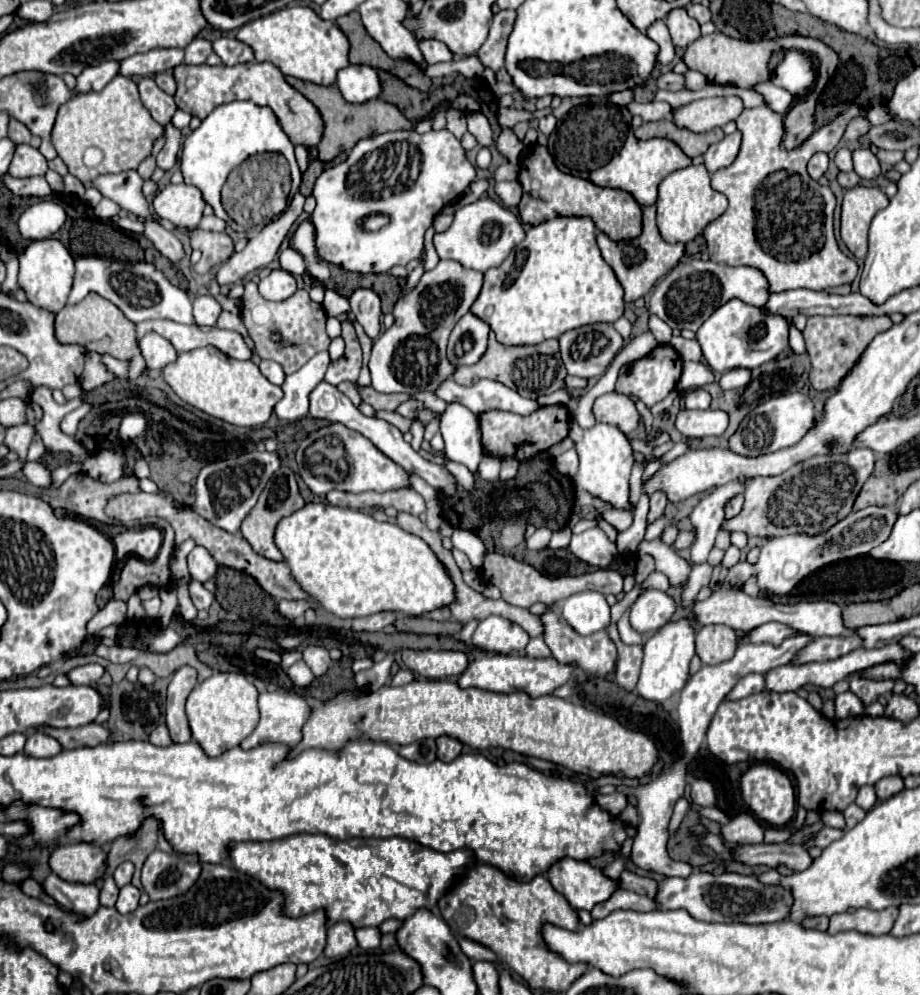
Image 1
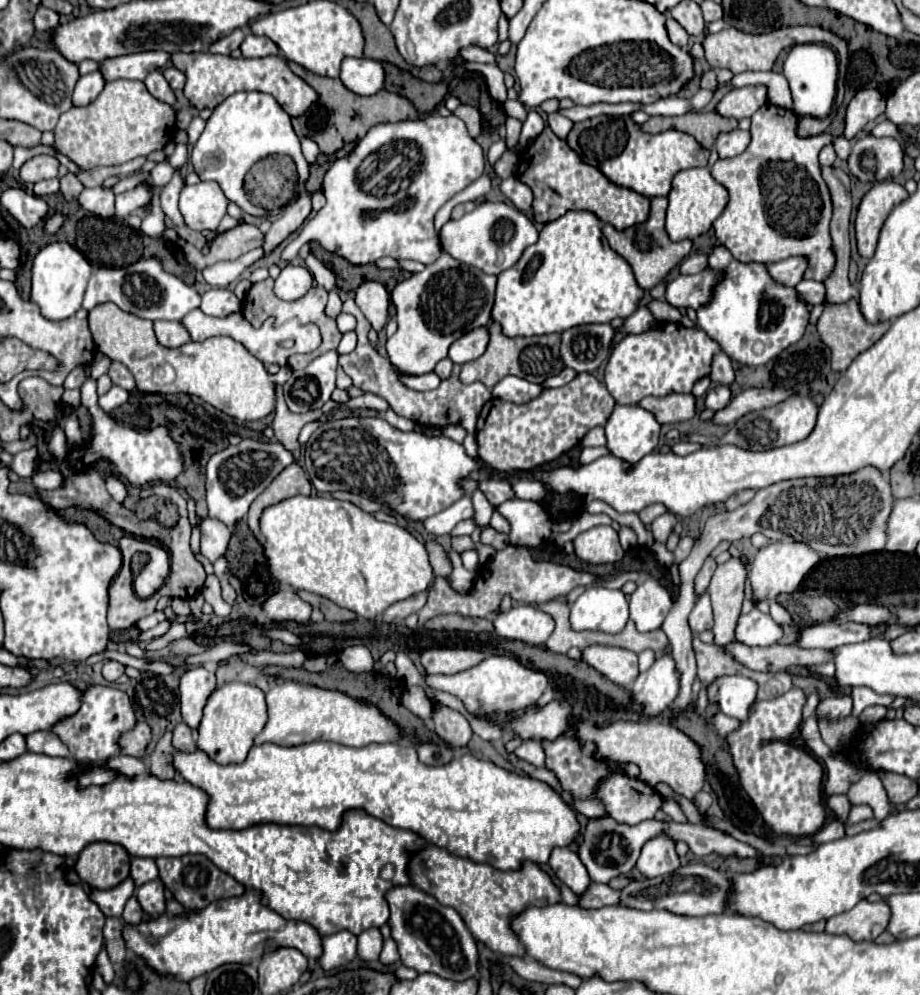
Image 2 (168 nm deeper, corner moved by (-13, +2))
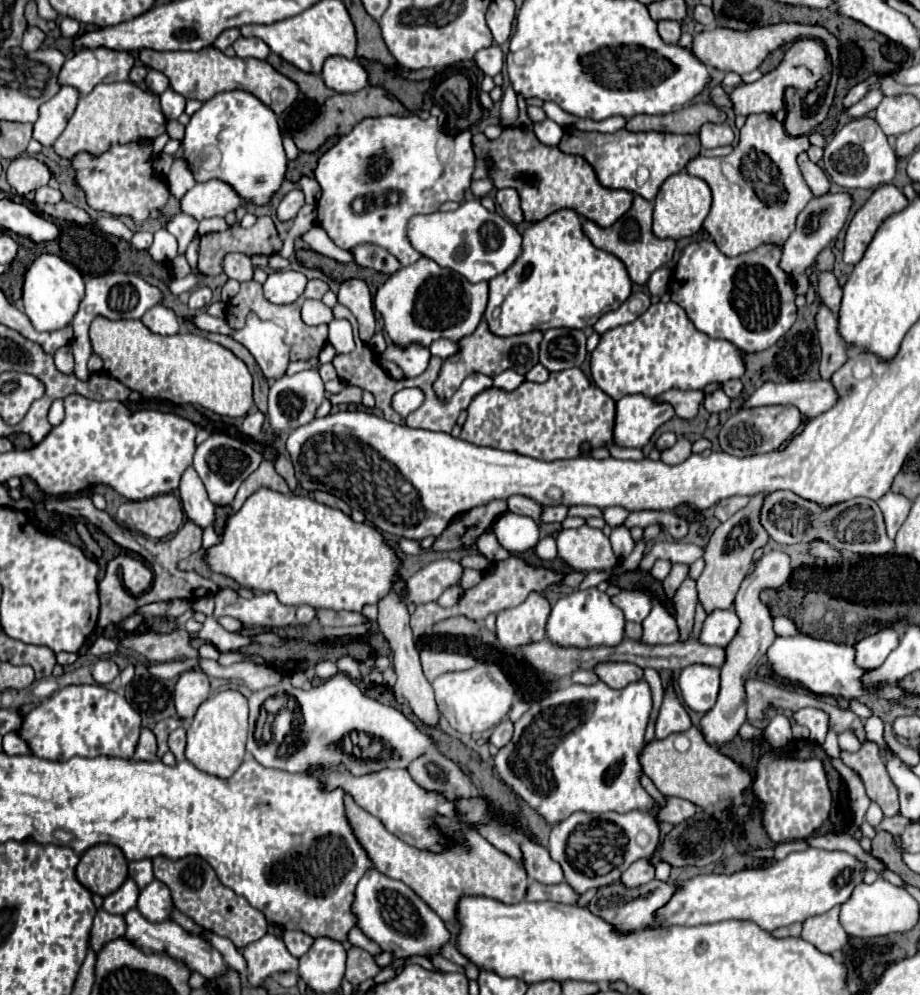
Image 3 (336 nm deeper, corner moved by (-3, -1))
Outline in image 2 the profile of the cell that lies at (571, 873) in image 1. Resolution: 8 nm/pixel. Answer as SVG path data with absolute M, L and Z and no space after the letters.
M554 848L548 860L550 868L554 870L554 874L574 892L574 894L582 894L588 884L590 878L586 874L586 868L582 866L578 854L572 848Z

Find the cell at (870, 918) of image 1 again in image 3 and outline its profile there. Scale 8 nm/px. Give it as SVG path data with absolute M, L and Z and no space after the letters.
M834 907L824 915L816 915L804 921L802 939L816 945L822 953L834 953L848 943L848 933L840 925L840 909Z

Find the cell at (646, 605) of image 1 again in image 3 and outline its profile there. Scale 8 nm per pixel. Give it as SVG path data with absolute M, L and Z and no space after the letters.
M620 591L616 597L612 597L612 603L618 605L624 611L626 621L642 623L644 617L652 611L652 599L644 591Z

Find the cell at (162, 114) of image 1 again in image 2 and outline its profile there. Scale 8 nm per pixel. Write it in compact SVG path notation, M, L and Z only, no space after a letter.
M158 70L150 72L150 74L144 78L144 84L146 84L148 92L150 92L154 98L158 98L158 100L162 100L162 102L166 102L166 104L174 104L174 100L176 100L176 98L174 98L174 92L170 90L166 78L164 78Z

